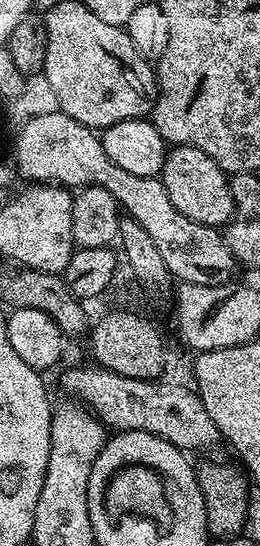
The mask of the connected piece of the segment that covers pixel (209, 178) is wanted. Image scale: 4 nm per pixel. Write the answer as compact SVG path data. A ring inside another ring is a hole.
M172 146L164 155L162 177L174 208L178 208L182 216L190 216L190 220L198 224L217 228L227 227L233 221L232 213L238 209L238 203L230 192L229 175L218 168L218 164L214 164L206 152L189 146Z

